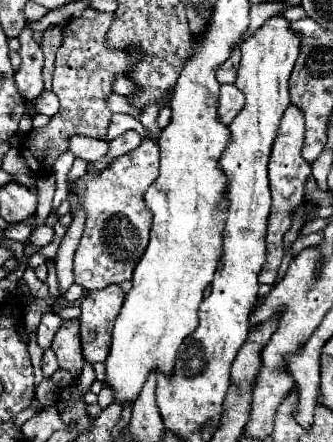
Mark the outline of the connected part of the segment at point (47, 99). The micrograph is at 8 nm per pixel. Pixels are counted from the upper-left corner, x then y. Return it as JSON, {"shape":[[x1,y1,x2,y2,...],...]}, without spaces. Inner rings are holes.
{"shape":[[44,91,38,99,36,99,36,111,44,113,48,117,54,117,58,113,60,105,58,105,58,97,52,91]]}

